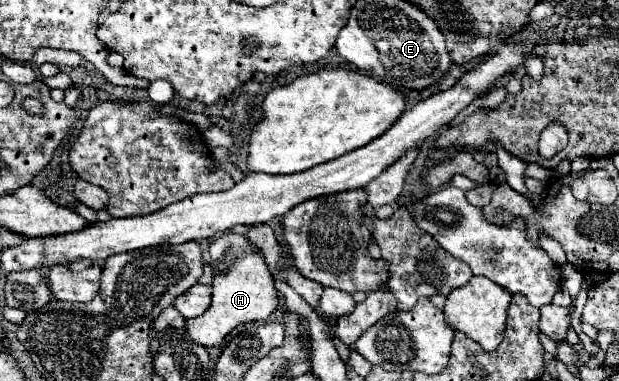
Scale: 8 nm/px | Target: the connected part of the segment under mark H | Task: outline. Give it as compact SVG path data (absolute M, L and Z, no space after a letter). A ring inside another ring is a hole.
M225 232L209 244L209 254L213 260L211 268L215 274L213 302L205 314L185 322L185 328L191 334L193 342L205 348L219 346L223 338L243 322L267 320L279 306L279 294L275 288L275 280L267 268L265 256L247 236Z

